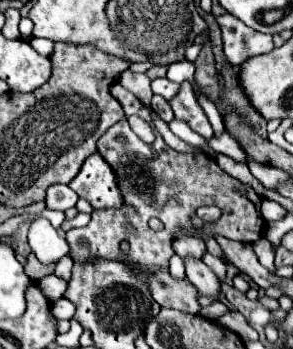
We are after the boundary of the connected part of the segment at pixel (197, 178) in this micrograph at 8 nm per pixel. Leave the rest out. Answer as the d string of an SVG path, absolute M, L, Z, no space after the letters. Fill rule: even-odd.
M127 120L117 122L107 130L97 144L99 154L111 164L119 178L119 188L123 192L123 206L119 210L93 210L91 222L85 228L73 228L65 234L67 244L71 248L71 258L77 264L85 264L87 260L103 258L103 260L119 260L127 264L137 264L141 268L169 268L169 260L175 254L173 240L177 232L185 230L203 238L203 234L215 238L217 234L253 244L261 238L265 220L259 212L261 198L247 184L241 184L237 178L231 178L223 172L217 162L205 154L181 154L173 148L167 148L163 138L157 134L153 144L145 144L137 138L137 134L129 128ZM123 134L127 144L123 148L115 142L115 136ZM199 206L217 206L221 210L221 218L217 222L203 222L203 228L195 228L191 216ZM149 218L159 218L163 222L163 230L155 232L149 228ZM131 222L135 226L137 236L125 234L125 224ZM79 238L89 240L89 248L81 248L77 244ZM121 240L129 240L129 252L121 250Z

